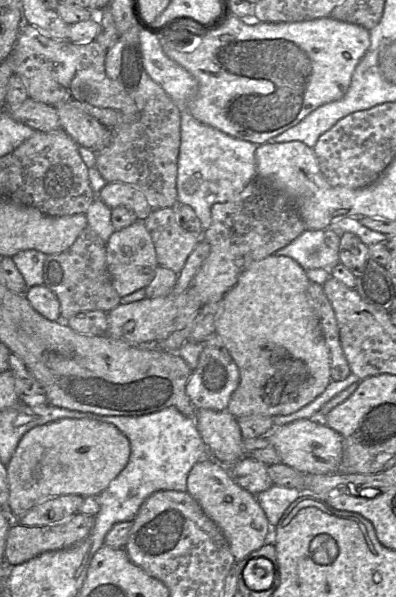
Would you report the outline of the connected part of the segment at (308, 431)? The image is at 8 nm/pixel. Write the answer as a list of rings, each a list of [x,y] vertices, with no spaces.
[[[301,419],[283,426],[274,426],[267,438],[277,451],[280,463],[283,463],[302,474],[339,473],[343,455],[343,439],[341,435],[320,425],[314,420]]]

